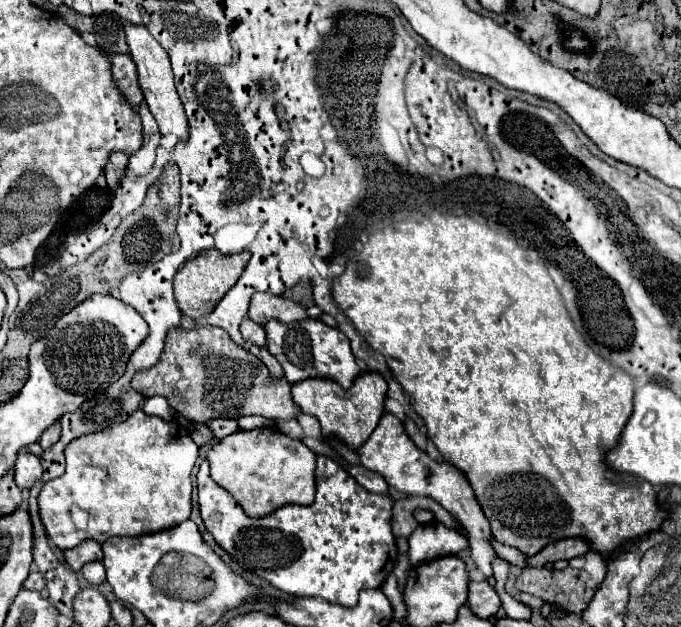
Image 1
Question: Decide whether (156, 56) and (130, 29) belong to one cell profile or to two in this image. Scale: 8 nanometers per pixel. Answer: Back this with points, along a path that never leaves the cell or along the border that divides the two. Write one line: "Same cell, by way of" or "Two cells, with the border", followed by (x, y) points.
Same cell, by way of (156, 52)

